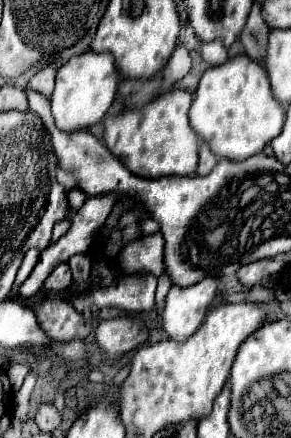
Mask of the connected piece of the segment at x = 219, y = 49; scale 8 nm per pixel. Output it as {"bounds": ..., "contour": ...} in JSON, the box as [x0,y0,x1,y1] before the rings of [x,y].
{"bounds":[200,41,228,65],"contour":[[[220,41],[202,43],[200,53],[202,53],[202,59],[204,59],[208,65],[220,65],[220,63],[226,63],[226,59],[228,59],[226,47],[224,47]]]}

